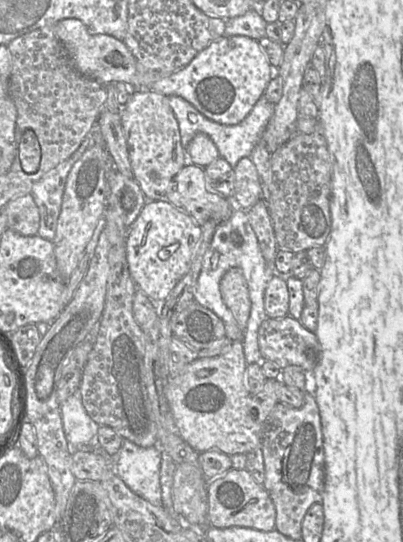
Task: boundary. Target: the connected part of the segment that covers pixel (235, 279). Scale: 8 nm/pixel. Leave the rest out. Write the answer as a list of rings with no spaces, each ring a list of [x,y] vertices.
[[[240,267],[228,270],[221,279],[220,291],[226,306],[231,310],[237,324],[245,330],[251,311],[248,284]]]

